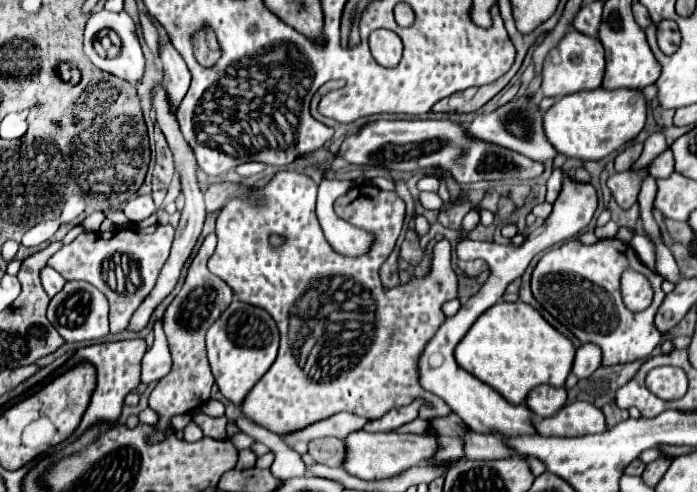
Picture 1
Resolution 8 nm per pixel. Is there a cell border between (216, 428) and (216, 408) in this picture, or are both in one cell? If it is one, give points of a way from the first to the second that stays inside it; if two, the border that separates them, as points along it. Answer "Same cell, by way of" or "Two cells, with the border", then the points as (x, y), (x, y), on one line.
Two cells, with the border (200, 410), (202, 413), (205, 413), (210, 417), (222, 418), (223, 416), (225, 416)

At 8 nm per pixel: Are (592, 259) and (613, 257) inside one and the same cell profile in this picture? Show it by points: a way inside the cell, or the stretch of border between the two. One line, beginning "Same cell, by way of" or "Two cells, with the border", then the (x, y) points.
Same cell, by way of (602, 257)

